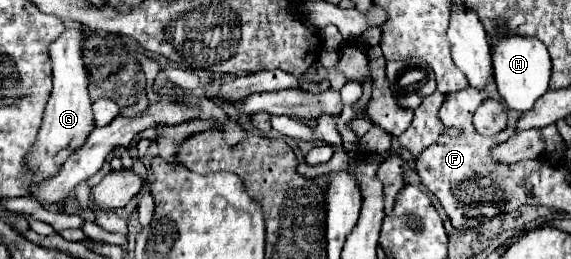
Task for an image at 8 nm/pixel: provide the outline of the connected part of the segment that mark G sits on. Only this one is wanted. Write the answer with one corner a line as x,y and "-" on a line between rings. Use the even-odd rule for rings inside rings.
68,27
62,33
62,37
58,37
50,45
50,59
54,65
54,87
44,111
44,121
38,131
38,137
26,155
26,169
30,169
32,173
30,187
38,185
40,181
46,181
48,177
54,177
54,173
62,169
62,161
76,153
94,129
94,113
88,97
88,75
82,61
82,37
82,29

